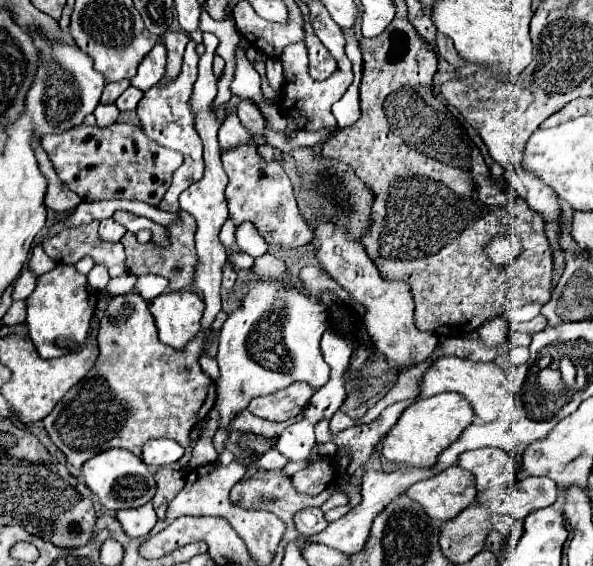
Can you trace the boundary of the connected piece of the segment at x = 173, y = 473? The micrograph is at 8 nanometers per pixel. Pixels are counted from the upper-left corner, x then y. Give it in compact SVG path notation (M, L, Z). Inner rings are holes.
M160 467L154 471L156 479L156 495L152 499L152 505L156 509L158 519L162 521L166 517L168 503L176 497L176 493L184 487L184 473L170 467Z

